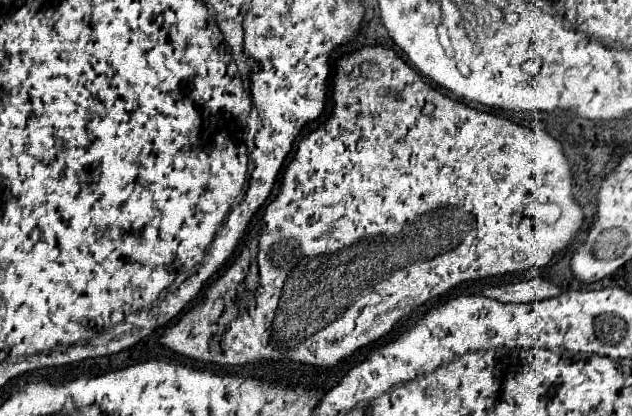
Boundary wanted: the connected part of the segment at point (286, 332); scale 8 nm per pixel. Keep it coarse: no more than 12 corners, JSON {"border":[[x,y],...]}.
{"border":[[336,60],[162,346],[328,370],[584,224],[548,132]]}

